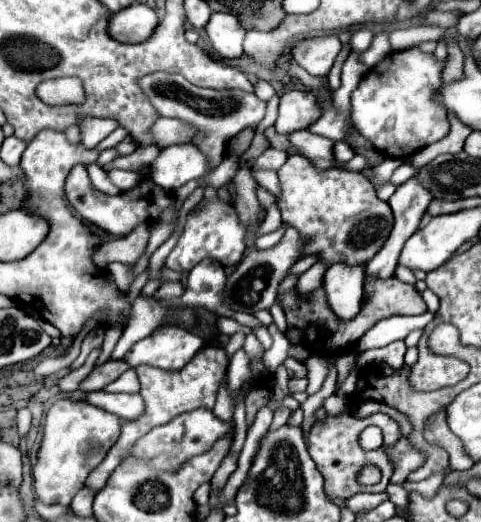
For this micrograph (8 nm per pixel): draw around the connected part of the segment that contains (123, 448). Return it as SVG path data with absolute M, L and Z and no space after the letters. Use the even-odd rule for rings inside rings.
M202 346L202 350L196 352L192 362L188 362L188 366L184 366L184 370L160 370L156 366L136 366L136 374L140 380L140 396L144 398L146 410L140 418L136 418L132 422L122 422L120 438L108 450L102 464L88 476L86 486L100 490L104 486L104 482L108 480L108 476L116 470L116 466L130 454L130 448L140 440L140 436L148 434L148 430L152 430L160 424L166 424L168 420L172 420L174 416L178 416L182 412L188 412L194 408L214 408L216 392L224 380L226 366L228 366L228 356L226 356L224 348L218 348L218 346Z

